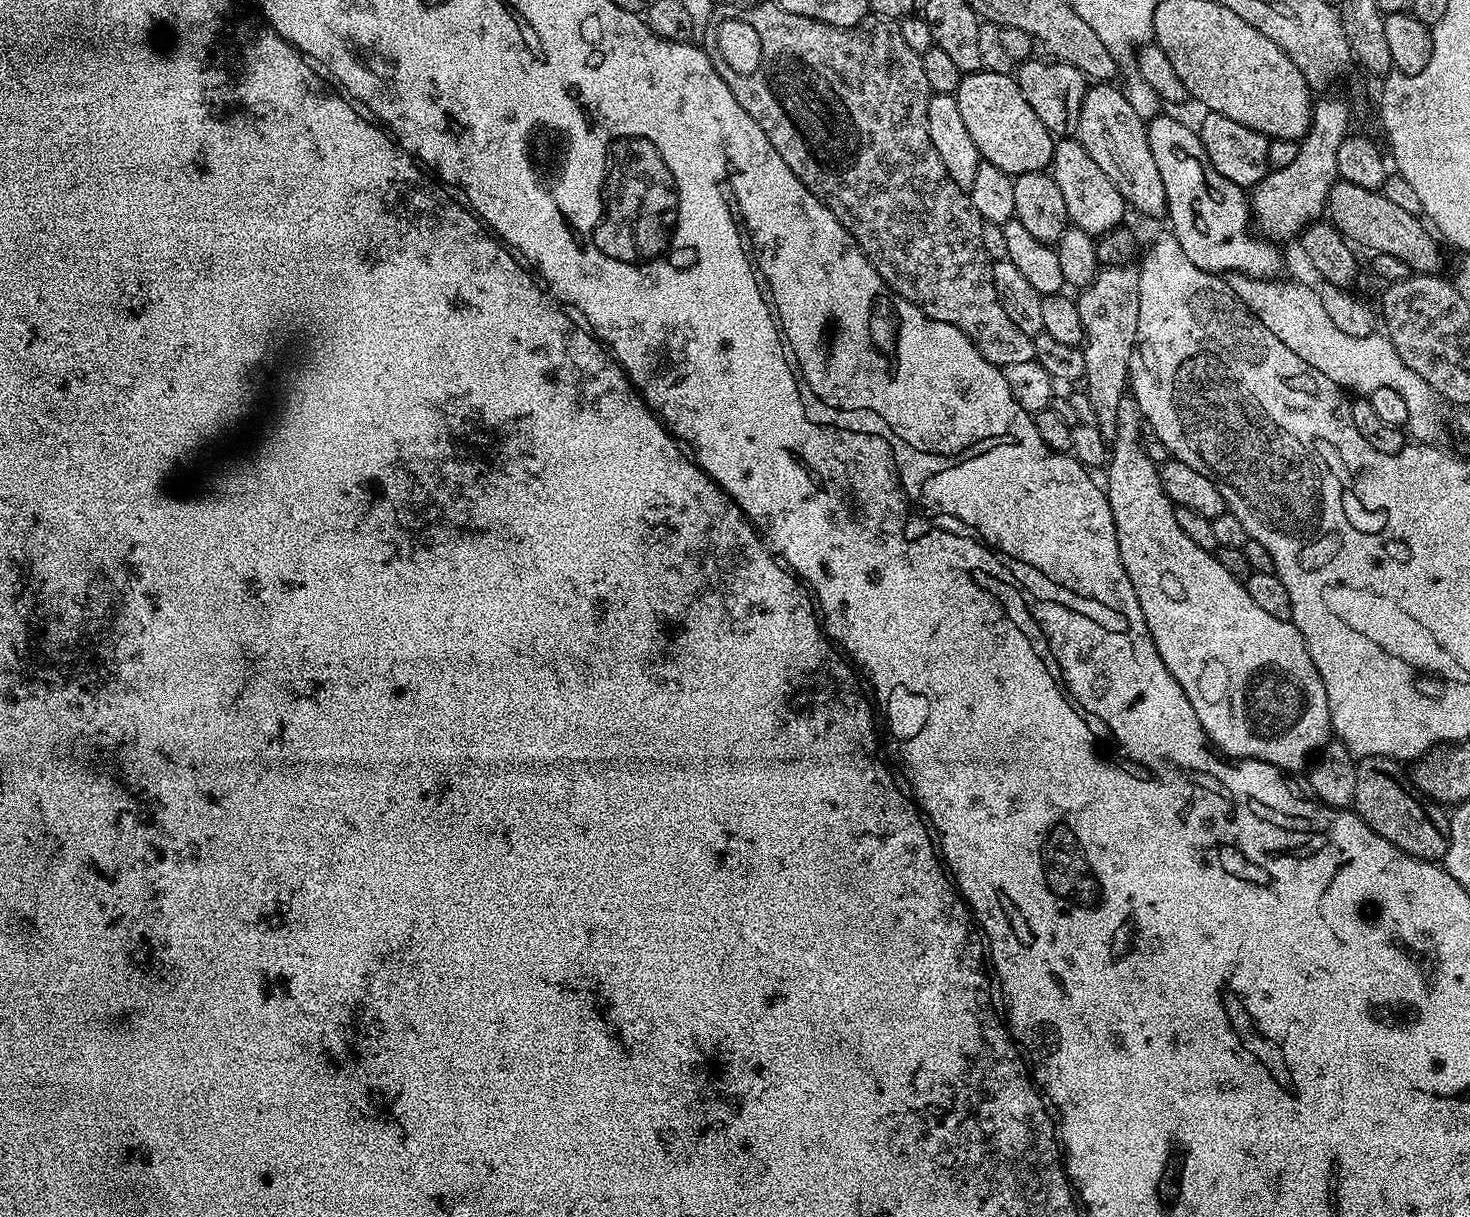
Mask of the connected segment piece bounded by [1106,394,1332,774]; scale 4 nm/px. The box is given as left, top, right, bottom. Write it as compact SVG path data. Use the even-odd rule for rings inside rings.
M1125 394L1122 402L1118 402L1116 435L1111 441L1110 459L1106 465L1106 473L1108 472L1106 491L1108 501L1110 502L1110 510L1114 514L1114 526L1116 527L1118 550L1120 551L1122 564L1130 578L1130 582L1134 586L1134 594L1138 594L1138 604L1142 606L1142 614L1146 618L1146 626L1154 638L1154 646L1158 650L1162 662L1166 662L1166 670L1170 670L1170 674L1174 674L1174 682L1178 682L1178 686L1182 686L1186 698L1190 698L1190 706L1194 706L1194 714L1198 714L1198 722L1202 722L1202 730L1208 735L1209 741L1225 757L1238 760L1270 762L1282 769L1285 774L1300 774L1300 771L1303 773L1309 767L1313 757L1328 743L1332 726L1330 710L1326 702L1326 686L1322 686L1322 678L1318 674L1318 666L1314 666L1314 658L1310 658L1310 650L1306 646L1302 634L1297 630L1296 625L1274 618L1271 614L1266 614L1266 610L1261 610L1254 603L1254 598L1250 598L1247 583L1234 578L1234 574L1230 574L1230 570L1226 570L1226 566L1222 566L1219 555L1202 550L1202 546L1198 546L1182 530L1182 526L1178 526L1178 518L1176 517L1177 505L1172 503L1172 499L1168 497L1164 489L1158 464L1152 461L1151 454L1144 449L1144 444L1140 441L1140 431L1145 431L1145 428L1146 421L1142 414L1142 406L1138 406L1138 402L1131 395Z

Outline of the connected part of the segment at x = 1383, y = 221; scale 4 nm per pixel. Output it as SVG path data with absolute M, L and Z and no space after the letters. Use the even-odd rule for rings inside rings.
M1337 179L1328 195L1326 216L1345 240L1369 248L1369 253L1394 254L1394 258L1406 262L1408 269L1416 274L1436 274L1441 271L1440 267L1444 264L1444 256L1440 253L1441 241L1429 231L1420 216L1411 216L1406 214L1406 210L1394 206L1383 191L1366 190L1362 186L1354 186L1354 182Z

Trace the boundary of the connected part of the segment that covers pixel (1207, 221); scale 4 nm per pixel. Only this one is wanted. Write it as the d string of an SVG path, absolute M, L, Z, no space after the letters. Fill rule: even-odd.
M1161 114L1147 121L1148 125L1148 141L1150 142L1150 150L1154 154L1154 160L1158 162L1158 172L1162 174L1163 185L1166 186L1166 196L1168 198L1167 219L1172 219L1171 235L1178 238L1178 242L1184 250L1186 256L1202 270L1214 272L1217 274L1239 274L1241 276L1253 276L1256 280L1266 280L1276 278L1281 275L1280 271L1284 268L1284 260L1280 257L1280 252L1275 243L1269 242L1263 235L1255 236L1254 233L1248 232L1248 220L1250 224L1250 196L1245 189L1238 187L1234 182L1230 182L1230 178L1222 178L1222 174L1218 174L1218 170L1212 164L1212 158L1208 154L1207 148L1200 140L1200 133L1195 127L1192 128L1188 124L1183 124L1180 120L1175 120L1172 116Z

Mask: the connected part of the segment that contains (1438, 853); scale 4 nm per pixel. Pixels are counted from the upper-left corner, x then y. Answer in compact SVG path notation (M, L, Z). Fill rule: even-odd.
M1365 756L1356 765L1356 777L1358 783L1354 789L1354 811L1386 842L1398 846L1407 856L1413 856L1419 860L1431 860L1433 862L1443 861L1448 845L1448 822L1449 813L1445 811L1436 801L1425 798L1422 790L1418 790L1413 784L1411 775L1404 772L1399 763L1391 756Z

